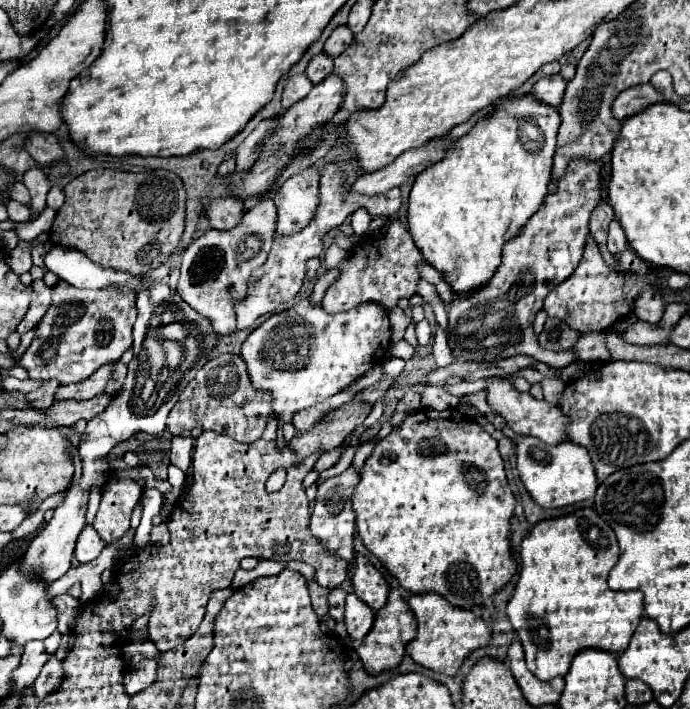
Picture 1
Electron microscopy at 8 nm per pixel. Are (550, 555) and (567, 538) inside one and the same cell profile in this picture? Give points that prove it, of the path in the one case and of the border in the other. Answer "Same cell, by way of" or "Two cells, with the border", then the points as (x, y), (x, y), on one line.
Same cell, by way of (559, 546)

